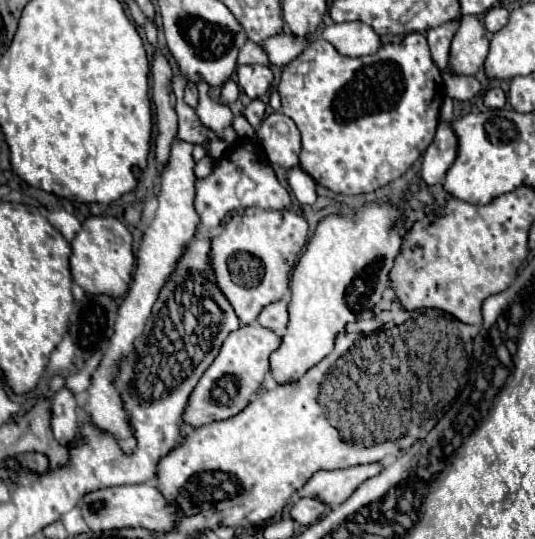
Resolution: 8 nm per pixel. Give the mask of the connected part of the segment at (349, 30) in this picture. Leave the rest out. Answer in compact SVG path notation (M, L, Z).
M362 21L352 23L334 23L322 31L324 39L336 47L340 55L362 57L372 55L380 47L380 37L374 29Z

